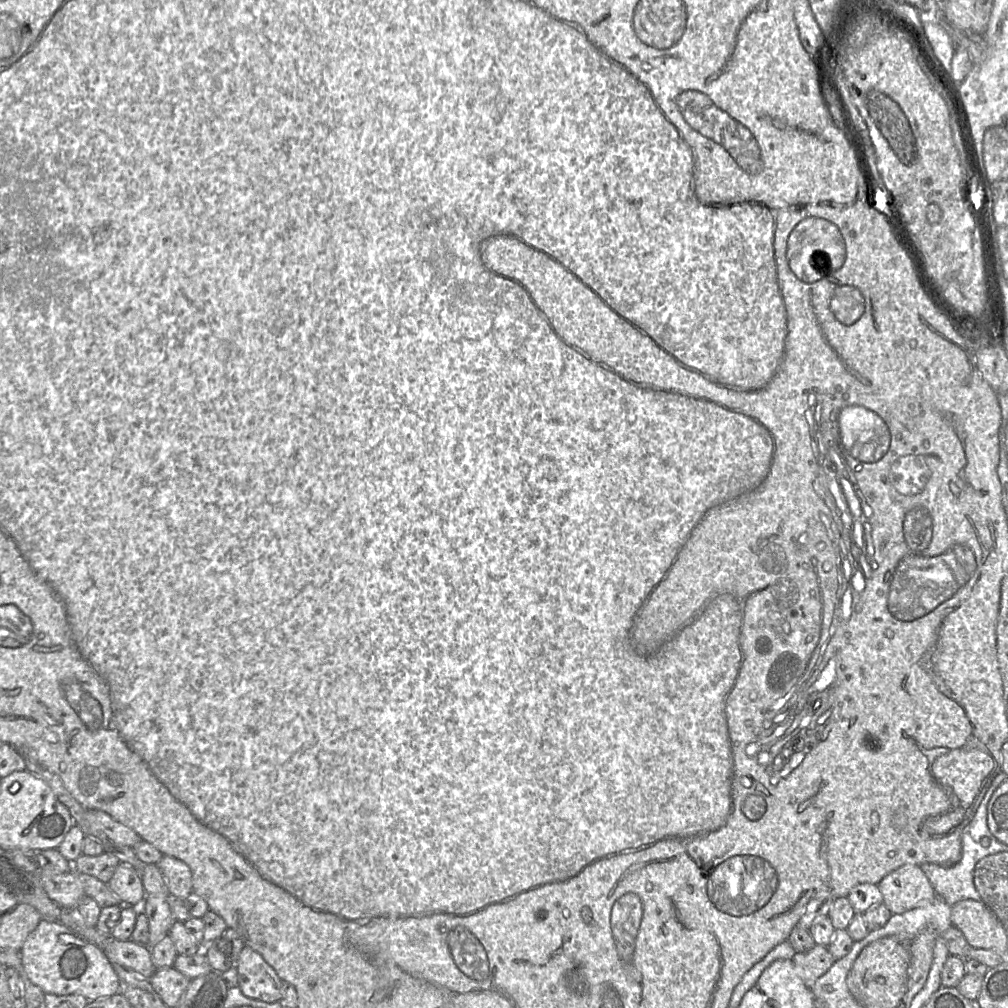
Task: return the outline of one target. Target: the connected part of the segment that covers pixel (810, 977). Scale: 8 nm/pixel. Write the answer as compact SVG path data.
M816 944L807 952L796 952L792 961L794 962L796 970L806 986L812 988L817 979L825 974L836 960L829 952L828 947Z

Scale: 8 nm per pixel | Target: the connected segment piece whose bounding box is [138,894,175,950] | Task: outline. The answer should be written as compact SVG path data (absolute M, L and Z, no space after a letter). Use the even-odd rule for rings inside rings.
M147 894L142 904L138 907L148 918L149 940L145 947L150 950L166 935L175 921L170 908L170 897L163 895Z

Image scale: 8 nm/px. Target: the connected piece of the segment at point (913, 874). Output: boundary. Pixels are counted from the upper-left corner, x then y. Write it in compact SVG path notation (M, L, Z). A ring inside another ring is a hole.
M905 864L878 884L883 903L892 914L902 914L932 904L938 898L921 866Z

